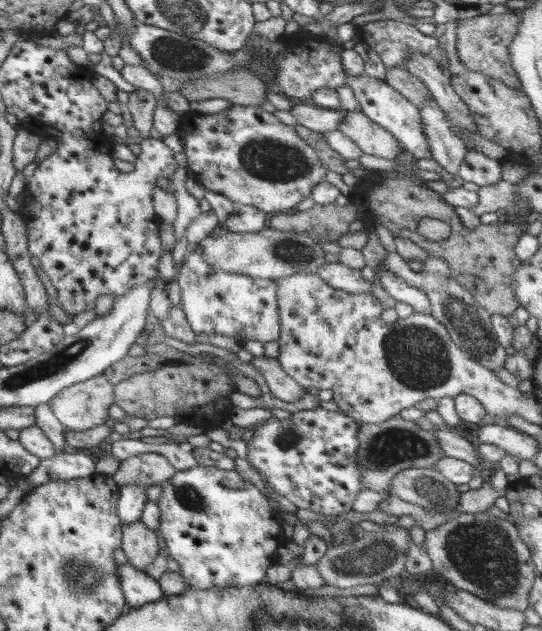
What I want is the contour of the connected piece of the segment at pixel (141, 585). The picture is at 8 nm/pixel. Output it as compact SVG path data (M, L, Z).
M118 563L118 576L120 576L120 586L122 586L122 594L124 594L128 609L167 596L156 579L149 577L145 572L136 570L136 567L130 563Z

